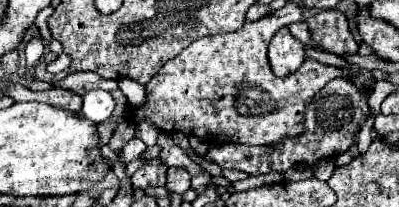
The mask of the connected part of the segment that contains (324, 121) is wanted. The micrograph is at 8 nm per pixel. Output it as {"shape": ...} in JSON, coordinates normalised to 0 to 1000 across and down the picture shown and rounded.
{"shape":[[[835,382],[810,420],[799,459],[769,507],[764,546],[764,643],[744,671],[709,671],[689,691],[689,720],[674,710],[629,710],[609,691],[564,691],[534,700],[519,729],[519,768],[544,787],[554,816],[599,816],[619,845],[664,845],[679,826],[714,836],[729,807],[779,807],[794,778],[830,758],[835,739],[865,739],[885,700],[885,662],[900,643],[900,614],[915,594],[925,546],[920,478],[895,440],[895,420],[870,382]]]}

